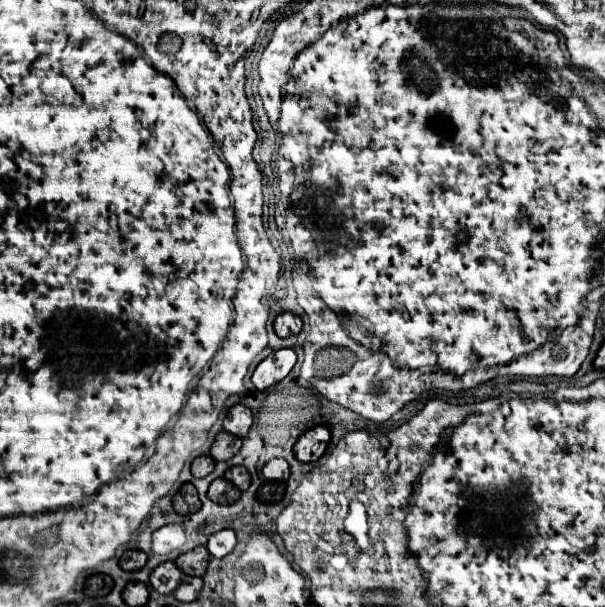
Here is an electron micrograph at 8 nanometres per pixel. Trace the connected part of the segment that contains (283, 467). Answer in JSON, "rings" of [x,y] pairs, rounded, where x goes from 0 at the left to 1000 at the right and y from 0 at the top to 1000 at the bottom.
{"rings":[[[468,755],[445,758],[435,768],[435,784],[445,787],[445,791],[474,791],[474,784],[478,784],[478,764],[474,764],[474,758],[468,758]]]}

